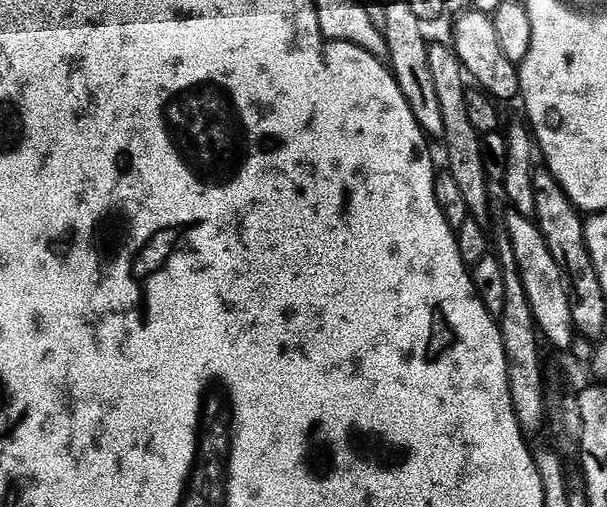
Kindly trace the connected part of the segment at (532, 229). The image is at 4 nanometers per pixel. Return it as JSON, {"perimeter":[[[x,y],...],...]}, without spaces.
{"perimeter":[[[509,211],[503,226],[514,248],[514,255],[518,260],[522,283],[526,288],[526,298],[529,299],[530,310],[536,320],[539,335],[549,340],[556,348],[568,350],[572,345],[574,329],[570,314],[570,298],[568,297],[568,281],[564,279],[558,262],[554,262],[554,254],[550,254],[550,246],[546,246],[546,238],[542,234],[539,224],[530,216],[521,212]]]}

